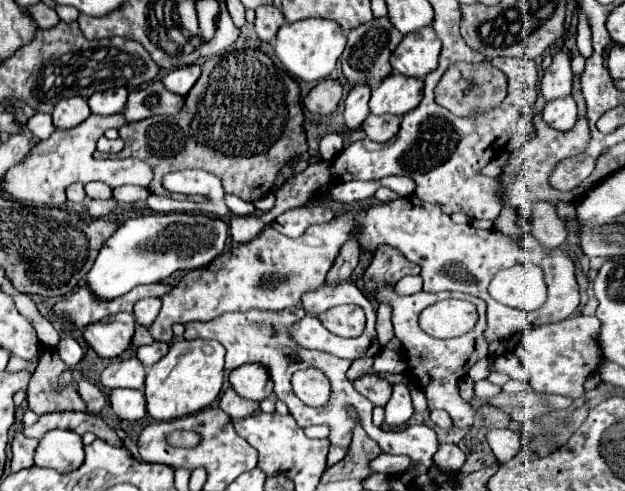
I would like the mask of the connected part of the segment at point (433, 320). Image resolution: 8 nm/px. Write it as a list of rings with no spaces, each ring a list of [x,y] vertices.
[[[446,299],[430,305],[420,315],[420,327],[438,339],[450,339],[468,333],[476,325],[478,313],[472,303]]]

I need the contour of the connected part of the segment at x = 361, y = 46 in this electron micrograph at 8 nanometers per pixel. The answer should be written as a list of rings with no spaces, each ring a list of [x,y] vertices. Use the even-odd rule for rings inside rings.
[[[378,17],[378,19],[372,19],[370,23],[364,23],[364,25],[352,29],[348,33],[348,45],[346,45],[344,53],[340,55],[342,73],[348,79],[348,83],[350,85],[370,83],[372,87],[382,83],[392,73],[390,55],[400,41],[402,41],[402,33],[388,21],[388,17]]]

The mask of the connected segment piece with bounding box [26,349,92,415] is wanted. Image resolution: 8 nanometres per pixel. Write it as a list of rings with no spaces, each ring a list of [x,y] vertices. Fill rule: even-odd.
[[[46,349],[38,357],[36,371],[30,377],[28,385],[28,405],[34,413],[54,413],[54,411],[80,411],[80,413],[92,413],[86,409],[84,401],[78,397],[76,387],[66,385],[60,387],[60,375],[68,371],[70,367],[60,361],[60,355],[56,349]]]

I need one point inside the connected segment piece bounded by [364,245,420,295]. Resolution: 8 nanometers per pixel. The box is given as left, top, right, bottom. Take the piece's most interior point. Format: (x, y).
(388, 265)

